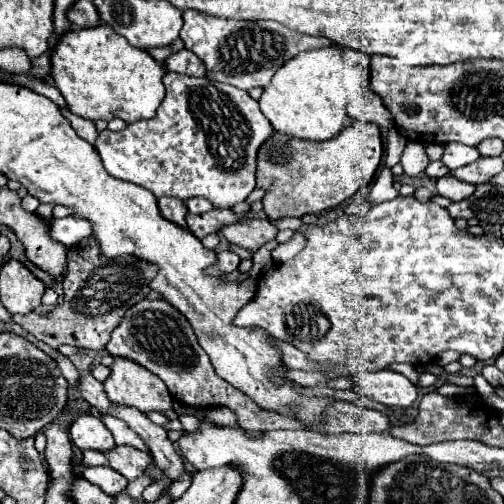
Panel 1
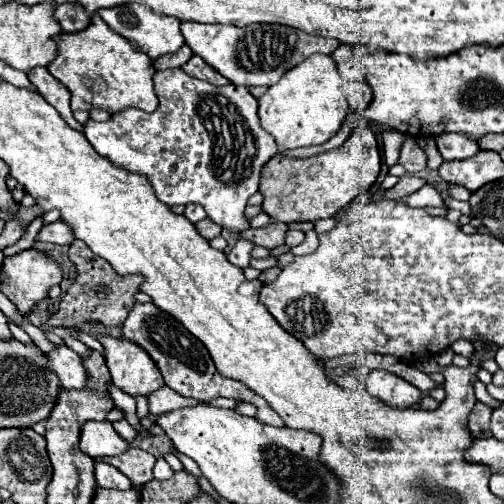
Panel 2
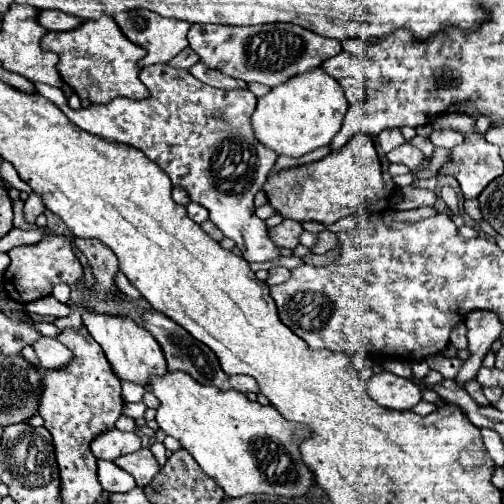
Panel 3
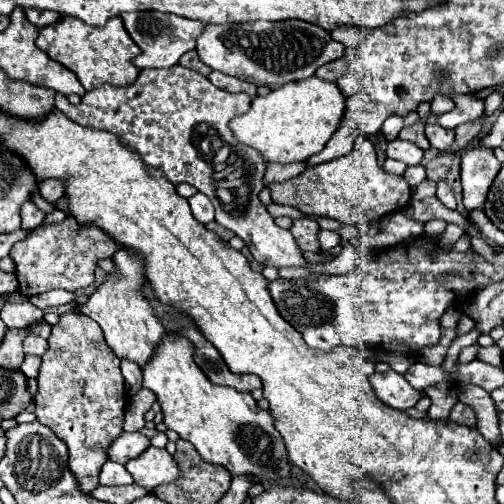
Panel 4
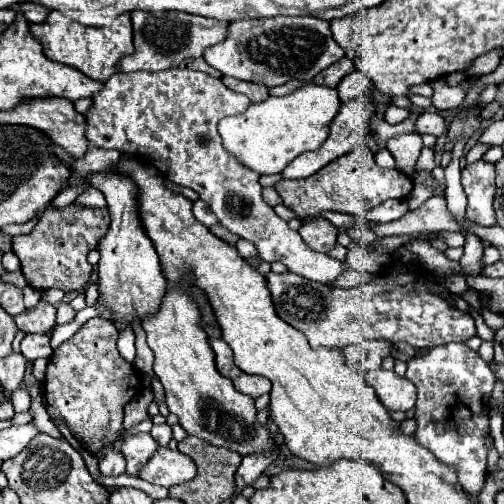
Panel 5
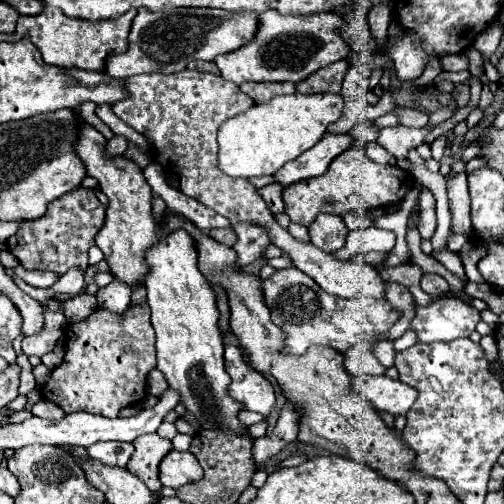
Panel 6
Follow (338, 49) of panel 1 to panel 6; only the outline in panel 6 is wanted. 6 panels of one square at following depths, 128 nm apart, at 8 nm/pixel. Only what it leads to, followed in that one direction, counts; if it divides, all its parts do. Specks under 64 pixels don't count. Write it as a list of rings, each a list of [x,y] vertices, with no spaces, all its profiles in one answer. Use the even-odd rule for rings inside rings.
[[[290,94],[274,96],[264,104],[254,104],[244,114],[228,118],[218,130],[218,162],[228,176],[268,176],[276,174],[286,162],[310,150],[326,132],[328,124],[342,116],[344,100],[340,94]]]

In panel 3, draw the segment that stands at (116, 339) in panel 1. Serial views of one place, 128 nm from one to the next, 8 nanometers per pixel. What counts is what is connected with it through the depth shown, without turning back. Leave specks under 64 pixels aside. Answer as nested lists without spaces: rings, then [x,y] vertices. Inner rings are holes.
[[[146,310],[146,312],[142,314],[142,320],[144,320],[142,326],[144,326],[144,328],[152,334],[152,338],[160,344],[170,372],[176,372],[176,370],[186,372],[186,374],[190,374],[196,382],[200,382],[200,384],[204,384],[204,386],[216,386],[218,390],[238,390],[238,392],[242,392],[242,394],[246,394],[246,392],[258,394],[258,392],[260,392],[256,380],[252,380],[250,376],[228,376],[228,374],[224,374],[222,368],[220,368],[220,362],[218,362],[216,354],[214,354],[208,346],[204,346],[202,342],[198,342],[196,338],[192,338],[180,324],[176,324],[176,322],[170,320],[168,316],[164,316],[164,314],[160,314],[160,312],[154,312],[154,310]]]

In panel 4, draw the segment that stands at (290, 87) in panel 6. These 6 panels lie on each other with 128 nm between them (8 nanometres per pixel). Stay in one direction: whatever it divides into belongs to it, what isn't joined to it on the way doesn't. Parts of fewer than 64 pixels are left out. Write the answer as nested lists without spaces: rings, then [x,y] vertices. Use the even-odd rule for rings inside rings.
[[[210,72],[208,80],[216,88],[220,88],[220,90],[226,90],[226,92],[246,92],[252,98],[256,96],[256,86],[252,82],[246,82],[246,80],[240,80],[240,78],[232,78],[232,76],[226,76],[226,74],[220,74],[220,72]]]

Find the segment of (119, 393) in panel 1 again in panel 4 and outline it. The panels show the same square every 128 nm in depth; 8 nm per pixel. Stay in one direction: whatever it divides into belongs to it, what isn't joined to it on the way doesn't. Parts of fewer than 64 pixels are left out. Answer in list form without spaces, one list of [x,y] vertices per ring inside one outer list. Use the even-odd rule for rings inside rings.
[[[126,248],[116,250],[112,258],[116,264],[116,272],[108,276],[108,280],[88,298],[88,302],[78,304],[78,310],[84,316],[90,316],[102,328],[106,344],[120,360],[130,360],[144,368],[150,362],[154,350],[160,346],[160,340],[164,340],[166,330],[154,316],[150,302],[140,292],[142,288],[146,288],[142,276],[144,260],[138,260],[138,256],[132,254],[134,252],[128,252]]]

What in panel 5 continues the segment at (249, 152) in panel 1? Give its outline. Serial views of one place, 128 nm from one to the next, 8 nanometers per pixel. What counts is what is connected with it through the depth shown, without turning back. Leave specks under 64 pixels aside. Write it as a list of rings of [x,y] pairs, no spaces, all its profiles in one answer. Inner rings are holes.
[[[170,68],[162,72],[118,72],[108,78],[100,92],[92,96],[92,106],[84,114],[86,118],[86,136],[90,144],[98,148],[118,150],[122,154],[132,154],[144,158],[150,166],[154,166],[166,180],[176,186],[188,186],[200,194],[218,222],[226,226],[230,232],[238,234],[244,240],[250,240],[258,248],[258,256],[264,262],[282,262],[290,272],[304,276],[308,280],[316,280],[322,284],[330,284],[336,280],[346,266],[340,260],[330,258],[328,254],[312,252],[296,230],[290,230],[286,220],[278,218],[274,210],[262,200],[262,186],[258,182],[260,174],[246,168],[236,156],[228,154],[222,146],[222,138],[216,130],[218,122],[226,116],[240,114],[250,106],[250,100],[244,94],[238,94],[226,88],[218,78],[212,78],[198,70],[182,70]]]

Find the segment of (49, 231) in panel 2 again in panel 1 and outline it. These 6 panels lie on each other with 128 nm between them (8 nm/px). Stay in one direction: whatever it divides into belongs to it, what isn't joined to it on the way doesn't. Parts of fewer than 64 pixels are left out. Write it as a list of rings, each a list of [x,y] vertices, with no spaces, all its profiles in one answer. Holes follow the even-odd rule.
[[[80,216],[58,218],[58,220],[52,220],[50,234],[64,246],[74,246],[82,238],[92,236],[92,224],[90,224],[90,220],[80,218]]]

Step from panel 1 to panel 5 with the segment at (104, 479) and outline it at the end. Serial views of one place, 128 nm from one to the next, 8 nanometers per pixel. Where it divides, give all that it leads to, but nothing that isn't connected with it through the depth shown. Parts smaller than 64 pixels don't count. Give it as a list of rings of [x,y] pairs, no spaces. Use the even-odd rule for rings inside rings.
[[[106,448],[100,454],[100,474],[102,476],[120,476],[126,474],[126,460],[120,456],[118,448]]]

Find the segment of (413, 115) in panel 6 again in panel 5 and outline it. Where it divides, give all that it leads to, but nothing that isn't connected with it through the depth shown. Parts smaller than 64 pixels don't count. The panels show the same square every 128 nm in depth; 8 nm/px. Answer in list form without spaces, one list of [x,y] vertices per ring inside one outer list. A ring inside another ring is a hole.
[[[426,112],[426,114],[422,114],[422,116],[418,118],[418,122],[416,122],[416,128],[418,128],[420,134],[432,134],[432,136],[436,136],[436,138],[440,138],[440,136],[446,134],[446,124],[444,124],[442,116],[436,114],[436,112]]]

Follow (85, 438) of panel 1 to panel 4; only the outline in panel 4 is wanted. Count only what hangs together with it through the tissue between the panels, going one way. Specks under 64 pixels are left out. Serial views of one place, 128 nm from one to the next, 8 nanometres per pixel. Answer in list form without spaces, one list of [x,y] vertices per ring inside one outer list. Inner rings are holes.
[[[122,432],[110,446],[108,446],[108,460],[126,464],[128,460],[140,456],[150,446],[150,440],[142,432]]]

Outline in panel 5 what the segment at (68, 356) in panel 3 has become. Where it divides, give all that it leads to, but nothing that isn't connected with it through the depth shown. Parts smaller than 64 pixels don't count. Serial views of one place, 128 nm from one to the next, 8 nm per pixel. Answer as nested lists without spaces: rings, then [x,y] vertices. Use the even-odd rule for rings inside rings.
[[[28,334],[28,336],[20,342],[20,352],[22,352],[28,360],[48,358],[48,356],[52,356],[50,338],[48,338],[46,334]]]

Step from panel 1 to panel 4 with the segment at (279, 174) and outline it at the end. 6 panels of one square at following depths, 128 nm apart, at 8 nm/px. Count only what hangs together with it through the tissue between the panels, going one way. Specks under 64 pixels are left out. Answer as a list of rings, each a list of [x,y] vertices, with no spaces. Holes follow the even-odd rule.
[[[360,136],[354,142],[350,154],[318,166],[310,166],[302,174],[286,182],[268,184],[268,188],[272,192],[274,204],[294,206],[306,216],[326,216],[326,218],[340,220],[342,224],[360,224],[368,220],[372,222],[384,214],[404,210],[410,200],[408,182],[402,176],[386,174],[378,166],[374,146],[364,136]]]

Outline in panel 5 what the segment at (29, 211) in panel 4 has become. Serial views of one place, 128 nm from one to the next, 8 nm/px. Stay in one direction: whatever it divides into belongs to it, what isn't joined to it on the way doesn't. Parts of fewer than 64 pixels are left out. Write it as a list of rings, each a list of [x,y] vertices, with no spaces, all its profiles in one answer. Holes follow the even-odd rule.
[[[32,218],[32,220],[30,220],[30,222],[26,222],[26,224],[8,224],[8,226],[4,226],[2,230],[4,230],[4,234],[8,234],[8,236],[28,234],[28,232],[36,226],[36,222],[38,222],[38,218]]]

